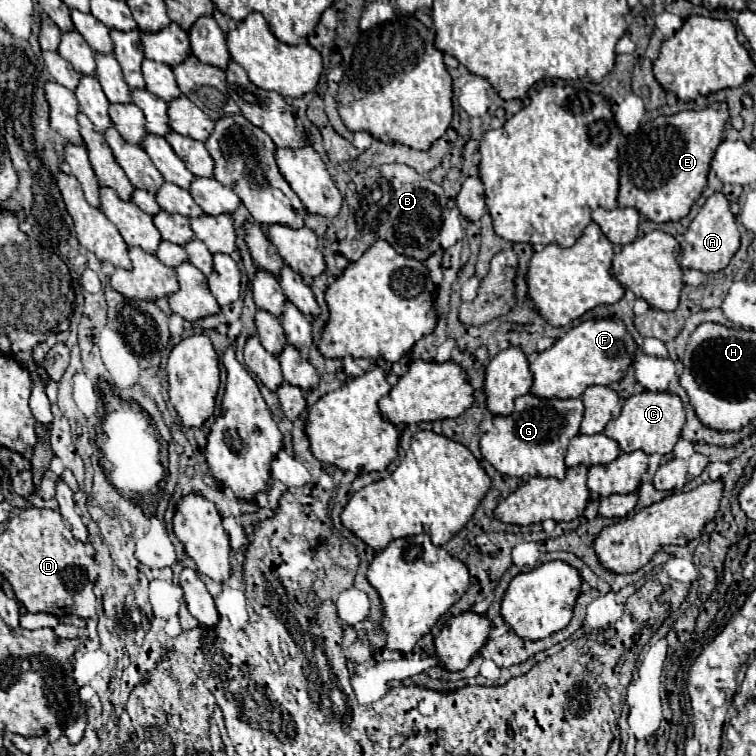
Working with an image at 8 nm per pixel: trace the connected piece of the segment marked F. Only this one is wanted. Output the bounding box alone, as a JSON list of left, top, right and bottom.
[531,320,635,398]

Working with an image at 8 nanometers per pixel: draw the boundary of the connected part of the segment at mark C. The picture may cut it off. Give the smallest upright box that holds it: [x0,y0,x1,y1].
[603,392,685,454]

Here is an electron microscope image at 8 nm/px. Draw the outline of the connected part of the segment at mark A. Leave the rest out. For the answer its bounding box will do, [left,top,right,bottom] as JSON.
[679,194,739,274]

